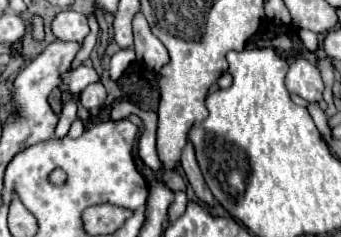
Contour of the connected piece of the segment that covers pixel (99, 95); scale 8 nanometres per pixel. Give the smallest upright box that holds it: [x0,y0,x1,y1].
[79,82,107,110]

